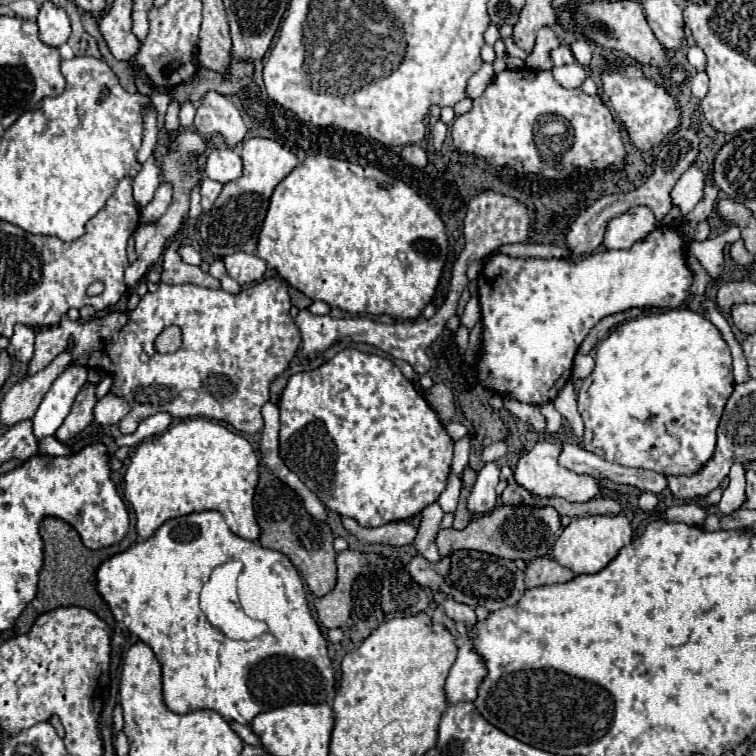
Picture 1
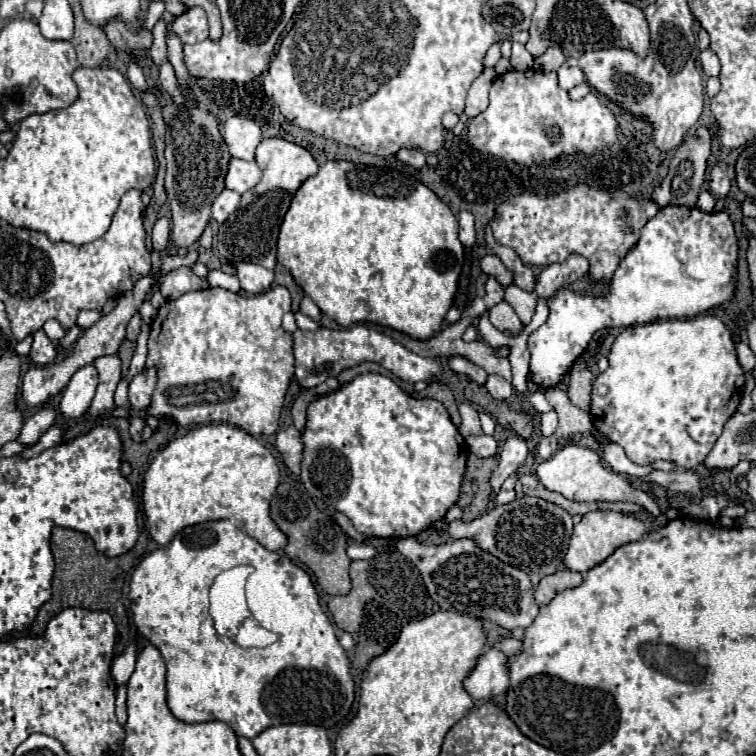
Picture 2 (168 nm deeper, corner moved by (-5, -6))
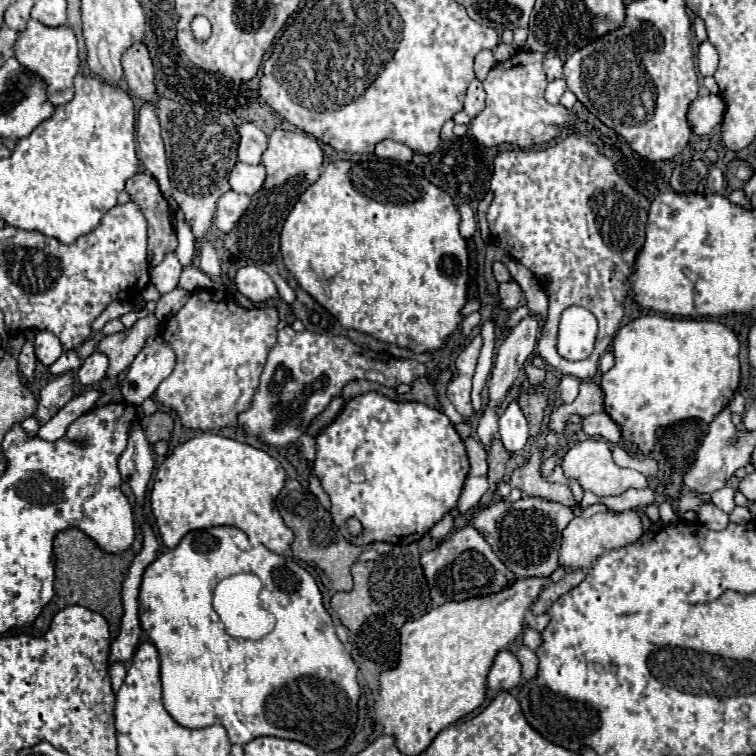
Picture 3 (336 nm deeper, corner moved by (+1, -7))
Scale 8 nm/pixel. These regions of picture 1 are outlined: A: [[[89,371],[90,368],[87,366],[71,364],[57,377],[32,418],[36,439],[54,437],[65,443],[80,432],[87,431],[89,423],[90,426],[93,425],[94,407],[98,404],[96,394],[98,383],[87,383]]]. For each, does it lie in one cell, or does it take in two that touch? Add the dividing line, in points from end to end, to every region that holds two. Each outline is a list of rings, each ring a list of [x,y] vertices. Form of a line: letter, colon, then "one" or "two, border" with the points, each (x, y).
A: two, border (87, 383), (76, 394), (70, 410), (56, 429), (54, 436)

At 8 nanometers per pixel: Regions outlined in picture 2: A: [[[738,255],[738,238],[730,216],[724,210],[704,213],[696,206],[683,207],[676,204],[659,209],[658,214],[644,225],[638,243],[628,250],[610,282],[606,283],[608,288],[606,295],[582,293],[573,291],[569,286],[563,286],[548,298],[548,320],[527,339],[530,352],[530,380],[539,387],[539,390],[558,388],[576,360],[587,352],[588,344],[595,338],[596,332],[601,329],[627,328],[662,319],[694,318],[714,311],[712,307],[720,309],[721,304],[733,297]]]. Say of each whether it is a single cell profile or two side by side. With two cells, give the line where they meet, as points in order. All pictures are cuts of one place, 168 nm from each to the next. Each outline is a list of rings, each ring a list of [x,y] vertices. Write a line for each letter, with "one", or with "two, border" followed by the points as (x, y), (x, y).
A: one

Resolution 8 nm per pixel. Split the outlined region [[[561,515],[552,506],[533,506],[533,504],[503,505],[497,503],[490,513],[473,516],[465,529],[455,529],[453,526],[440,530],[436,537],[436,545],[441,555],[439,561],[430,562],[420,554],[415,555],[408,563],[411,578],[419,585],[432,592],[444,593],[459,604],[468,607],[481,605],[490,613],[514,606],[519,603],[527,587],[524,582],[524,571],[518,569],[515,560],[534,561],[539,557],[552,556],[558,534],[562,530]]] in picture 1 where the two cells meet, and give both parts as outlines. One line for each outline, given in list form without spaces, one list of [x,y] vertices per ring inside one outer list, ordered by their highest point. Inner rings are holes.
[[[497,503],[490,513],[473,516],[469,525],[465,529],[455,529],[453,526],[440,530],[436,537],[436,545],[441,556],[453,553],[455,550],[470,549],[481,551],[495,557],[502,557],[509,560],[523,560],[525,562],[534,561],[539,557],[552,556],[552,549],[555,545],[558,534],[562,530],[561,515],[552,506],[533,506],[533,504],[503,505]]]
[[[461,549],[441,556],[436,562],[430,562],[427,558],[417,554],[408,563],[408,570],[411,578],[430,593],[441,592],[459,604],[472,608],[481,605],[493,613],[517,605],[527,591],[524,571],[518,569],[515,564],[515,560],[495,557],[495,555],[481,551]]]

